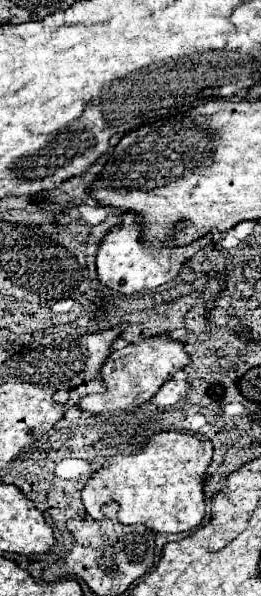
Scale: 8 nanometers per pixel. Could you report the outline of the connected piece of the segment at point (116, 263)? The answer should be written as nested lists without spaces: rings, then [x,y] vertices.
[[[133,222],[129,226],[117,226],[113,228],[99,244],[97,252],[97,276],[101,282],[105,282],[111,290],[123,292],[123,294],[135,294],[143,290],[153,290],[173,278],[177,278],[181,266],[197,254],[205,244],[211,242],[211,236],[203,236],[195,240],[189,246],[181,248],[165,248],[165,246],[149,246],[139,240],[141,224]]]

